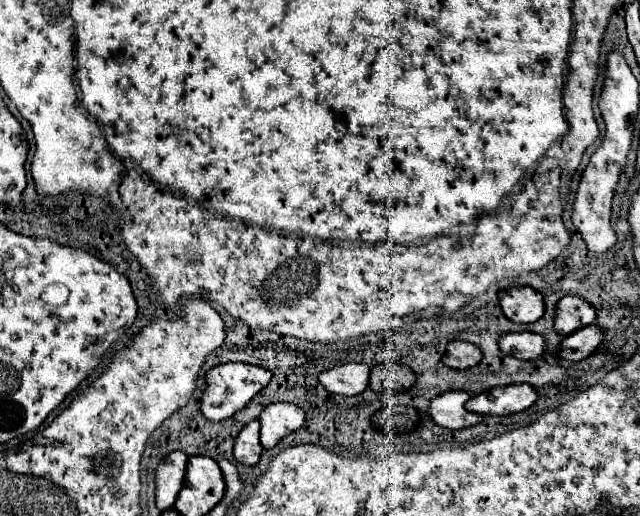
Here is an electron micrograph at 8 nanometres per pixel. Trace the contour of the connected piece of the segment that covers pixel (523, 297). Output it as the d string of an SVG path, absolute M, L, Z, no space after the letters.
M512 286L512 288L500 290L498 300L500 300L502 312L512 322L530 324L542 318L544 314L542 294L530 286Z

